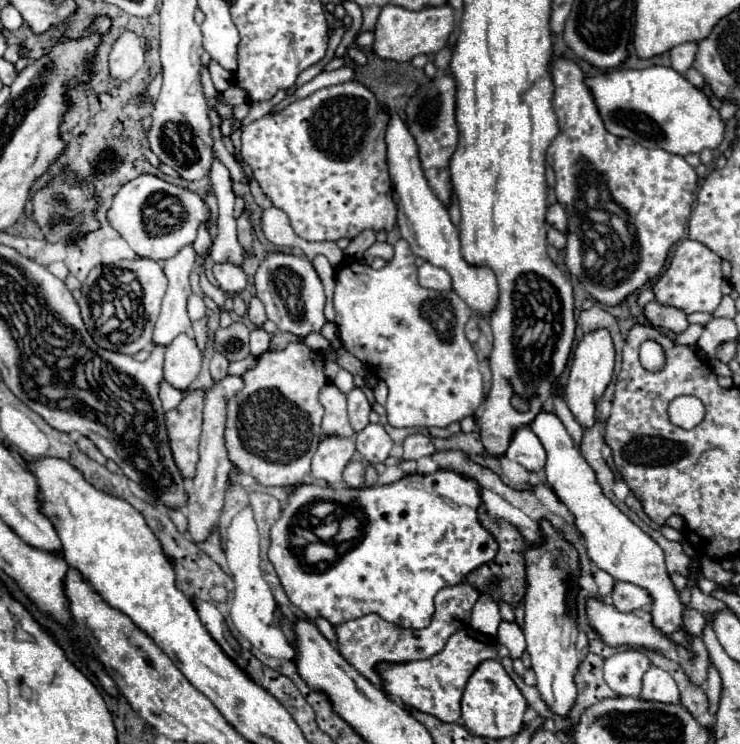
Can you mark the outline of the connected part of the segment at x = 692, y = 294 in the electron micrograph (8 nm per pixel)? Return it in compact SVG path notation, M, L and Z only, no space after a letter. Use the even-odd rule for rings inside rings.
M687 238L687 240L681 240L677 244L669 268L657 280L653 290L655 290L657 302L661 302L665 306L675 306L687 314L713 312L719 306L721 296L723 296L721 294L721 282L723 282L721 258L715 252L711 252L705 244Z

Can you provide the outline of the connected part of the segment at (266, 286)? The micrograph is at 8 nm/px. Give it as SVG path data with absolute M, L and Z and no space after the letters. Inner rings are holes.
M271 252L259 266L255 274L257 298L263 302L267 318L273 320L279 332L295 334L297 338L305 338L313 332L319 332L327 322L323 316L325 308L325 292L323 284L307 256Z

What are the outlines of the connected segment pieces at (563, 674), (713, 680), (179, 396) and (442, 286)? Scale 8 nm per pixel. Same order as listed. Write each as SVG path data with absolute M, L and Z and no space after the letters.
M547 520L541 522L541 532L545 536L545 546L529 548L527 558L527 594L525 594L525 640L527 652L531 656L531 668L537 678L537 690L549 710L557 716L567 716L577 698L575 674L579 668L579 652L575 648L577 640L577 610L575 596L579 592L579 554L563 540Z
M710 662L707 676L706 696L709 702L708 710L713 715L715 715L717 712L717 708L721 698L721 692L722 692L721 677L717 669Z
M163 382L163 384L161 384L161 392L159 392L159 396L161 396L161 402L163 402L165 412L169 412L169 410L173 410L173 408L183 400L185 394L179 392L177 388L173 388L171 384Z
M425 262L419 268L419 284L423 288L431 288L431 290L439 290L439 292L451 290L451 276L449 276L447 270Z

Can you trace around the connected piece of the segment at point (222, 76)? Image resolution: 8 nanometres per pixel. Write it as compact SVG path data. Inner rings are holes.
M211 62L209 64L209 72L211 72L211 78L213 78L213 84L215 84L215 88L219 90L219 92L223 92L223 90L227 90L229 86L231 86L231 74L227 72L227 70L223 70L217 62Z

